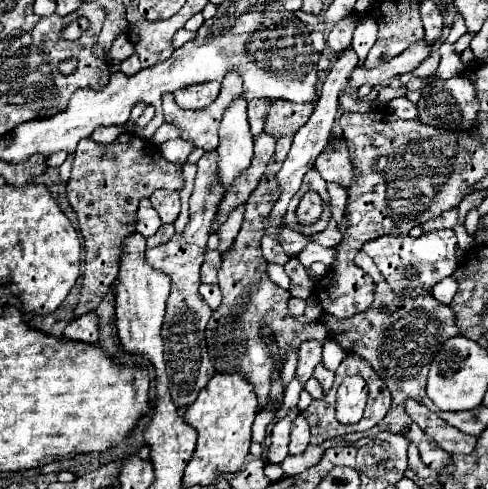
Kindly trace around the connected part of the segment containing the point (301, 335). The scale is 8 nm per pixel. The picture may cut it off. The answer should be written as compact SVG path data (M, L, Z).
M266 178L258 184L258 188L250 194L246 202L246 214L242 228L234 240L230 252L222 254L222 268L218 270L218 286L222 290L222 304L214 310L208 326L206 326L206 342L210 362L218 372L242 372L248 382L254 384L258 394L258 404L264 406L270 392L270 374L272 374L272 358L268 354L268 346L262 344L258 328L266 322L272 328L272 334L280 346L280 358L286 356L286 346L300 346L300 342L308 338L316 338L324 342L328 336L326 326L318 322L318 326L302 324L288 314L288 298L290 292L274 286L266 274L266 260L260 252L260 238L264 234L266 218L272 210L272 202L278 198L278 184L274 178Z

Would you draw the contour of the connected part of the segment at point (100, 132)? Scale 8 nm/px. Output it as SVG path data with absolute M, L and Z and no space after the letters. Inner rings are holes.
M124 124L124 126L108 126L108 128L96 128L94 132L92 132L92 140L96 140L96 142L112 142L114 138L116 138L116 134L120 132L124 132L124 130L130 130L130 126L128 124Z

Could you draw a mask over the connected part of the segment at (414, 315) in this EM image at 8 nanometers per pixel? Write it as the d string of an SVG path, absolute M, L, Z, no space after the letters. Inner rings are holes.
M358 252L354 262L374 280L374 302L372 302L370 310L364 310L362 314L356 314L354 318L338 320L334 316L328 316L326 324L330 326L332 338L344 350L358 354L372 364L372 368L386 382L386 386L392 394L392 408L384 416L384 420L378 426L374 426L372 430L344 434L344 436L338 436L338 438L332 438L332 440L334 440L334 444L340 444L340 442L356 442L360 438L378 434L382 430L396 432L396 434L402 434L404 438L408 438L408 442L414 442L418 446L422 462L426 466L440 470L442 466L448 466L450 456L444 450L440 450L436 446L436 442L426 438L422 428L418 428L416 422L412 422L410 416L406 416L404 402L408 398L414 398L420 404L428 406L432 412L440 412L434 406L434 402L430 402L430 398L426 396L426 376L428 376L428 368L430 368L432 358L442 348L442 342L446 342L450 336L460 334L456 318L454 318L454 310L452 310L452 306L438 302L432 294L420 294L418 298L398 298L390 290L388 282L382 278L380 270L374 266L374 260L370 260L366 254Z

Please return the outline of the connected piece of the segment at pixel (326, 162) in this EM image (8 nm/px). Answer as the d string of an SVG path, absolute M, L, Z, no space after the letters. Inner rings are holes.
M338 136L338 146L324 146L324 152L316 160L314 168L320 172L320 176L326 182L342 182L346 190L350 190L352 184L352 174L354 174L354 164L350 162L350 154L346 150L346 140L344 136Z

